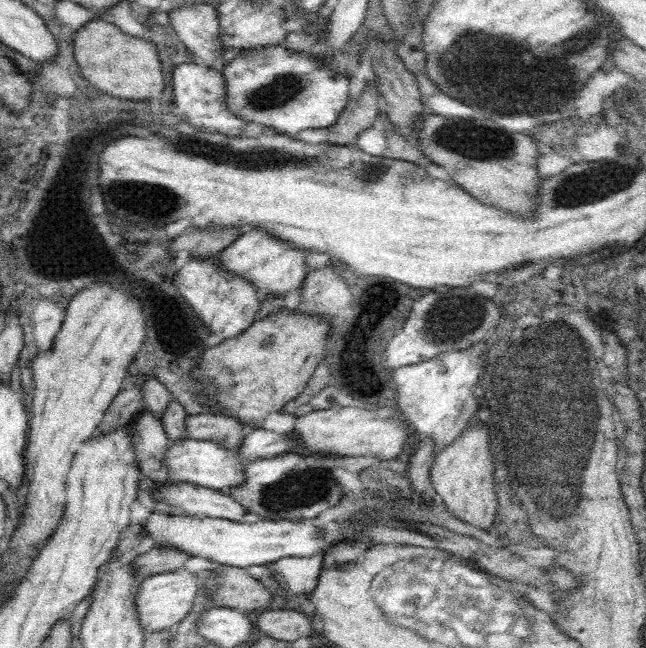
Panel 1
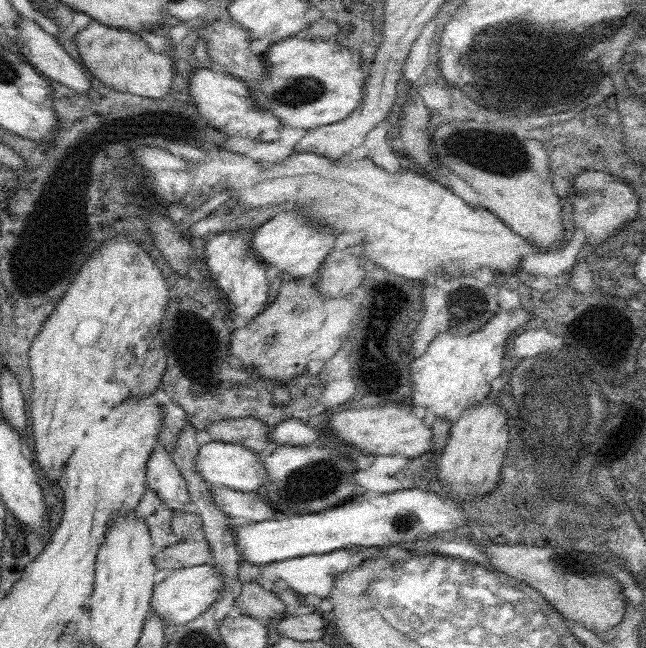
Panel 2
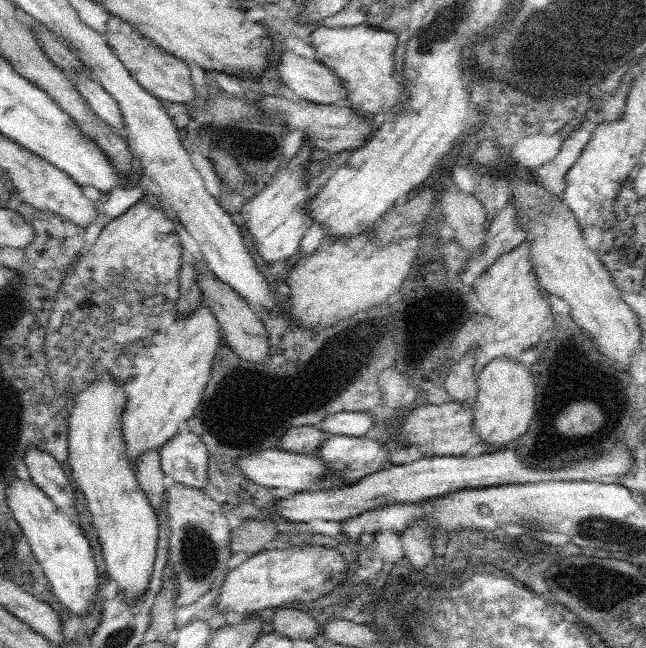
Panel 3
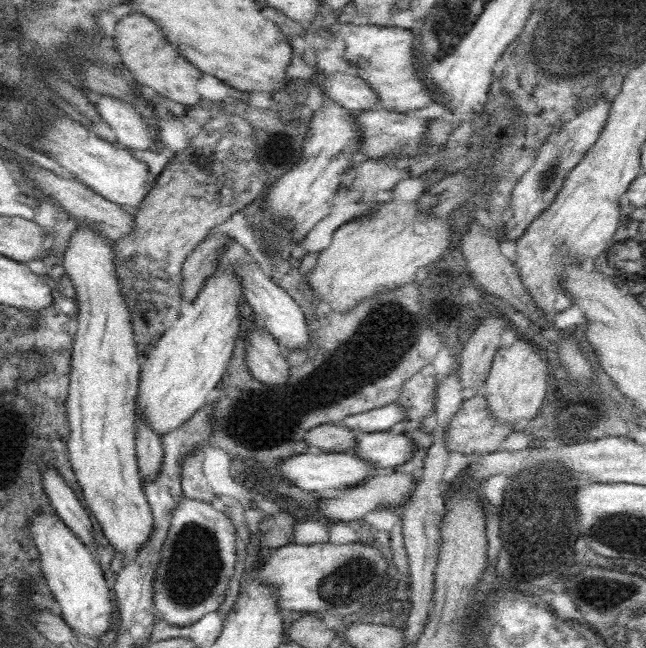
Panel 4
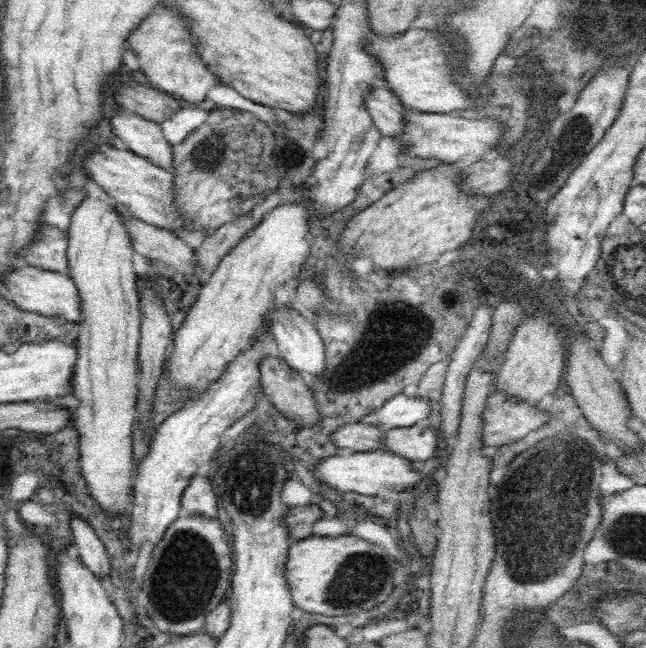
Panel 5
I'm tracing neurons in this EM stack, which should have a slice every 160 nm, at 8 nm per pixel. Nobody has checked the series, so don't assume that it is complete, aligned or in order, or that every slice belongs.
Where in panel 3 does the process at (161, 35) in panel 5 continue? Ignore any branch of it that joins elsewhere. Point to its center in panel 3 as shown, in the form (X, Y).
(168, 78)

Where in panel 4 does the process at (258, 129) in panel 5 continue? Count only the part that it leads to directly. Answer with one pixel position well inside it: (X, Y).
(200, 187)

